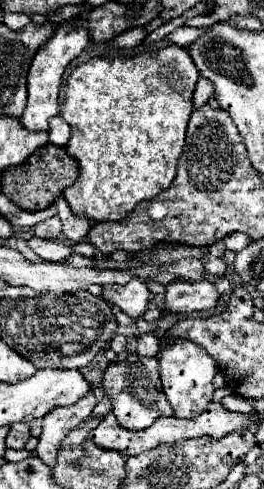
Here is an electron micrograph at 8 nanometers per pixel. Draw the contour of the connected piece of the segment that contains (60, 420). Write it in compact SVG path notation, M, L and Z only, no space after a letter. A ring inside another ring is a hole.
M92 393L86 399L80 399L78 403L74 403L74 407L58 407L50 411L50 415L44 415L42 433L38 437L38 447L34 451L44 465L48 467L56 465L62 439L70 433L70 429L74 429L80 421L84 421L92 413L96 403L98 401Z

